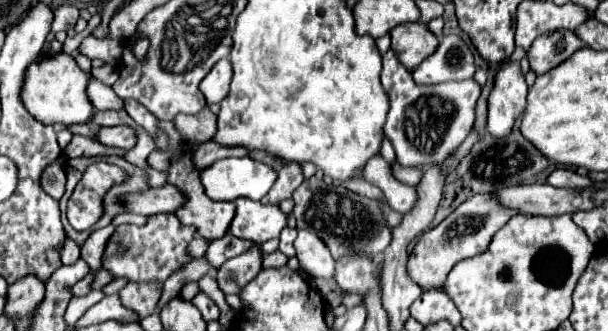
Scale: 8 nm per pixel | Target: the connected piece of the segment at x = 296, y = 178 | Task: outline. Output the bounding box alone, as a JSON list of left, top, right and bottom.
[248,150,304,204]

